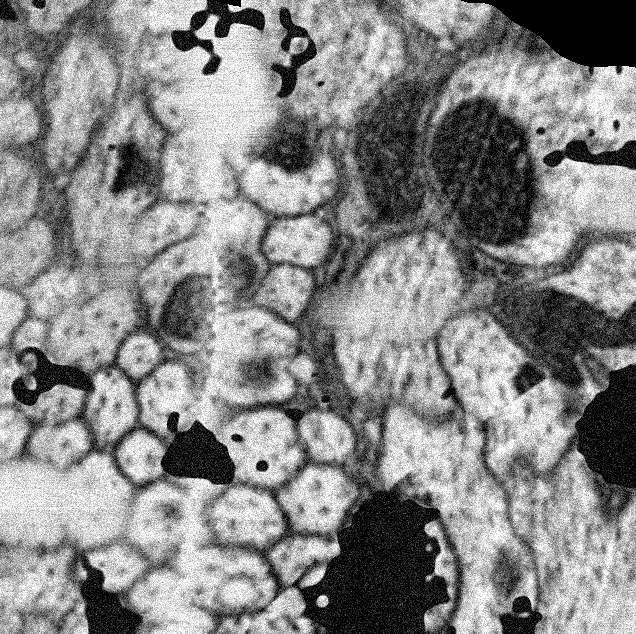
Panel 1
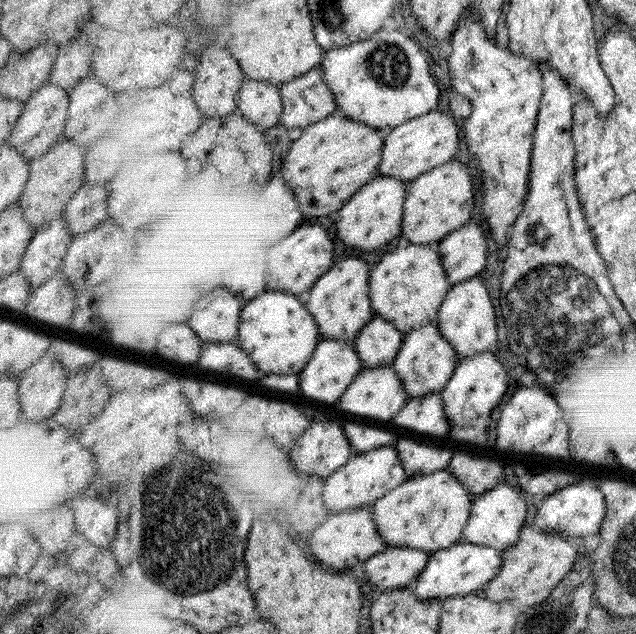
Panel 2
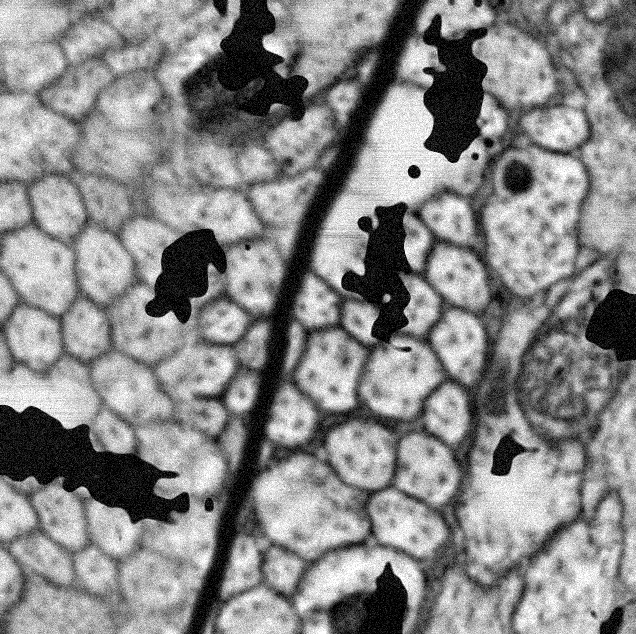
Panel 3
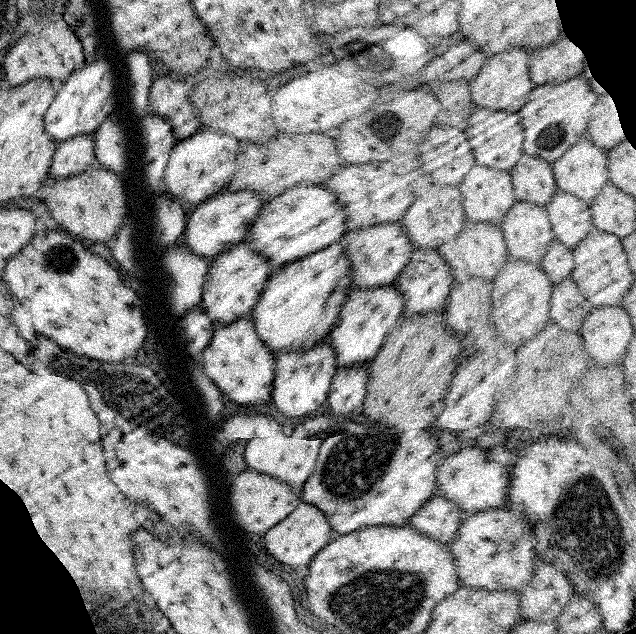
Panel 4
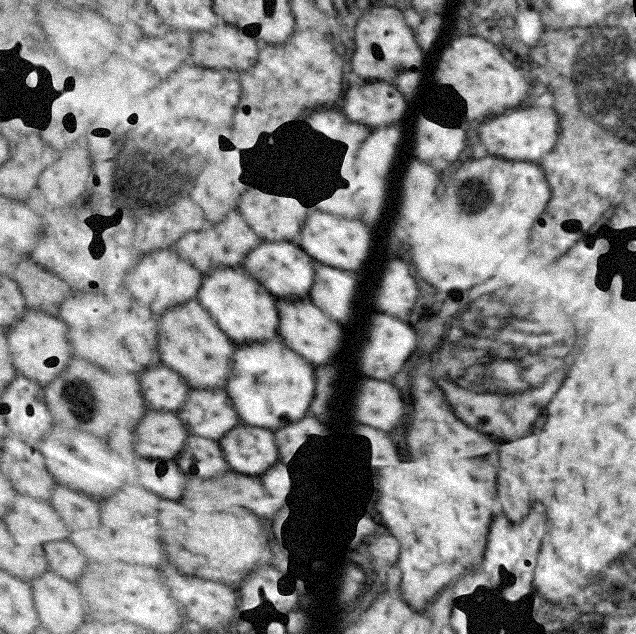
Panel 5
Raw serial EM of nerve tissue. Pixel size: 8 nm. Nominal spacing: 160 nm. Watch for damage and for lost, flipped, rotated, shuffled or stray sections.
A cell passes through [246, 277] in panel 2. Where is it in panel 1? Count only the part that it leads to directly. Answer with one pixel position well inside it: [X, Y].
[111, 408]

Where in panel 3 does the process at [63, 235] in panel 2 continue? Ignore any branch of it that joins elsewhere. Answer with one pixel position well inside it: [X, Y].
[68, 378]

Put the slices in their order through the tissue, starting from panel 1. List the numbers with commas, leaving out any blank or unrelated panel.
1, 4, 3, 5, 2

